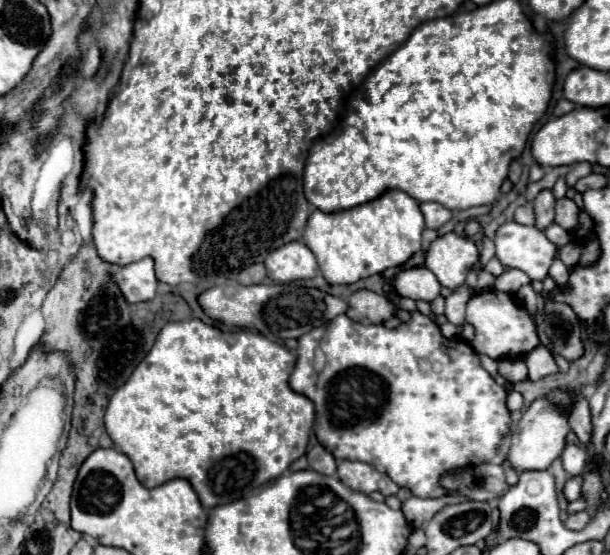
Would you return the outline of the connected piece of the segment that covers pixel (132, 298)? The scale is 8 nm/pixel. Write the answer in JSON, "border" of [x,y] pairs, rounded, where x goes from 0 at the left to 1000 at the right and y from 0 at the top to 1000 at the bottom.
{"border":[[[234,465],[202,483],[182,483],[182,501],[192,508],[192,519],[205,530],[205,544],[211,548],[241,544],[257,526],[257,501],[248,465]]]}

